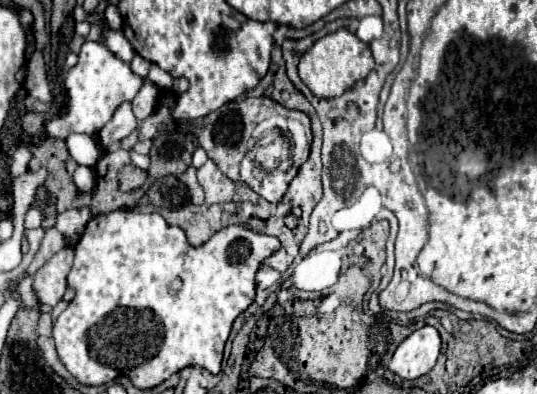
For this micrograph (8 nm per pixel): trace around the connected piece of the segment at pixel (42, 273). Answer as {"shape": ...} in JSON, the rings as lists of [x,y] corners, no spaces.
{"shape":[[[64,248],[58,254],[54,254],[36,274],[34,274],[34,284],[32,290],[36,294],[36,300],[40,304],[48,304],[48,306],[56,306],[64,292],[66,292],[66,276],[72,268],[72,258],[74,258],[74,250],[72,248]]]}

